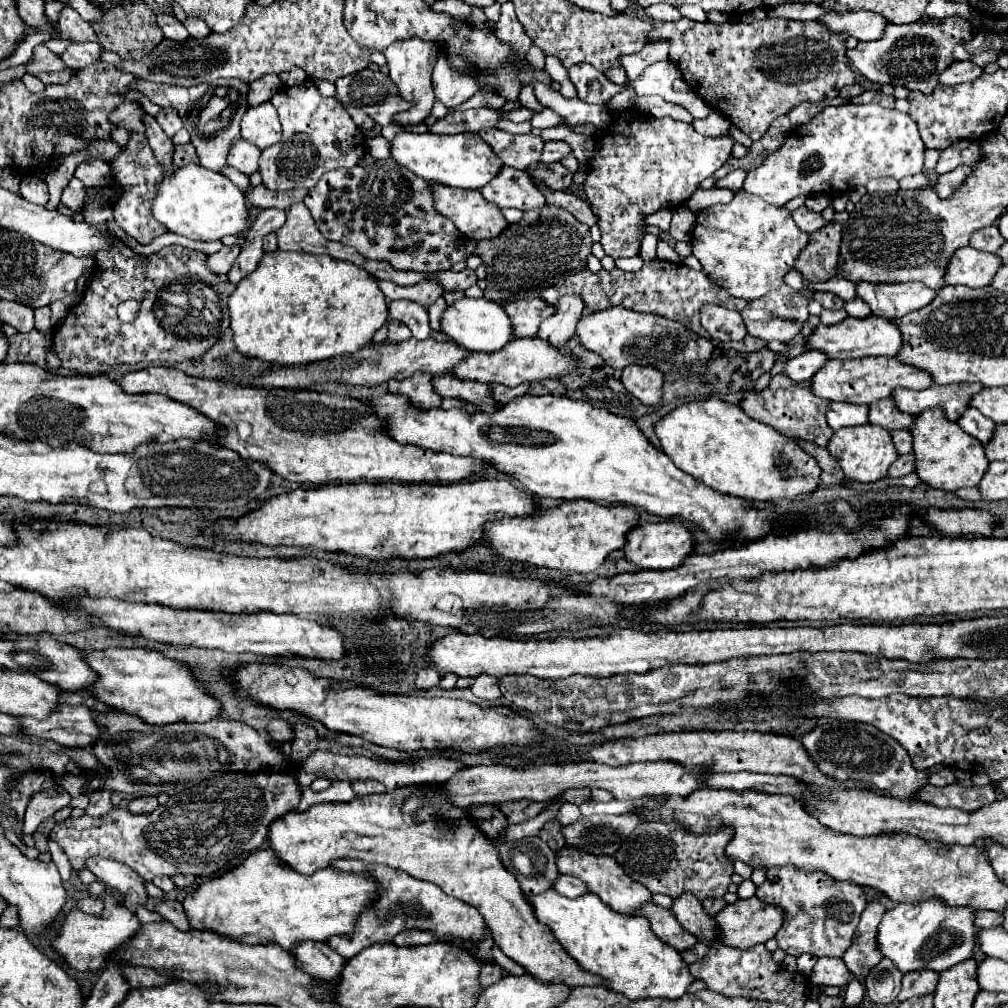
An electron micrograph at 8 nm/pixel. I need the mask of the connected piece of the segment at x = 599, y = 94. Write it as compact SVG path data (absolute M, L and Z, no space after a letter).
M586 62L580 66L572 66L568 70L568 76L578 90L578 98L590 104L604 104L608 98L612 98L616 92L622 90L622 86L612 84L606 78L606 74L602 74L600 70L596 70L592 64Z

